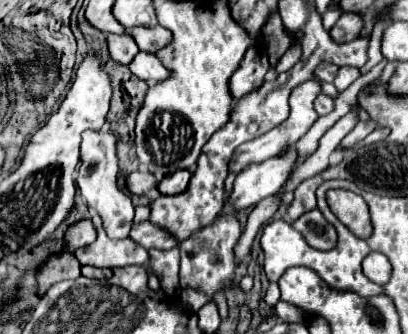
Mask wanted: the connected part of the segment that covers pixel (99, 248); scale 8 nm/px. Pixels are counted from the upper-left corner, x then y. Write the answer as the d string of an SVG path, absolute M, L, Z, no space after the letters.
M94 212L91 221L97 230L97 239L93 244L75 250L75 258L81 264L89 266L101 266L101 268L115 268L115 266L129 266L129 264L145 264L149 260L149 254L143 246L127 240L109 240L105 236L101 217Z

